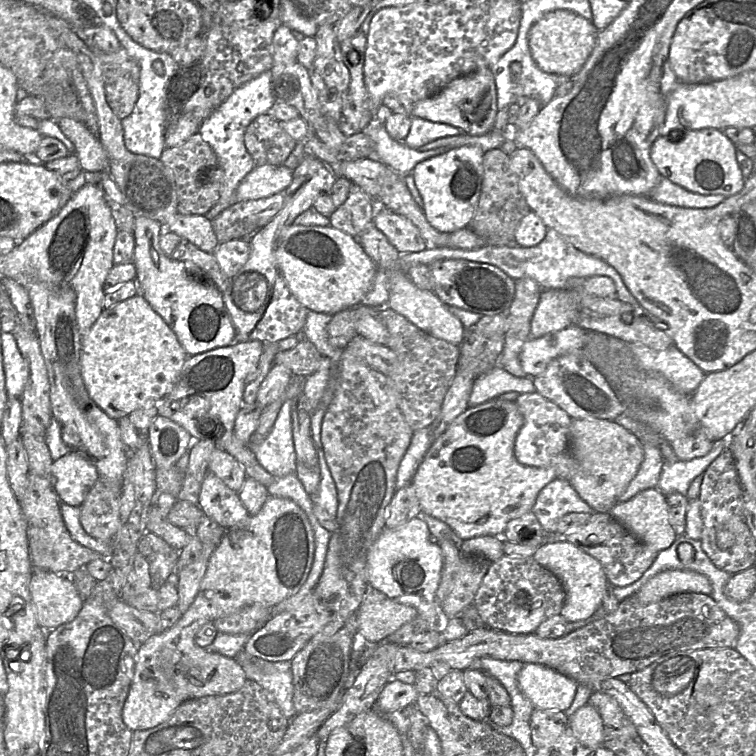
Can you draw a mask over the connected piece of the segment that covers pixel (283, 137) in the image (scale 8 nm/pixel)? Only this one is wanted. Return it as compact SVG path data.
M271 114L256 117L246 128L245 147L256 166L283 165L297 141L281 128Z

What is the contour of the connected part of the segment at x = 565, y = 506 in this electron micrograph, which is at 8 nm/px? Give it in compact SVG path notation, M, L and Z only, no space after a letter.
M558 477L539 492L531 512L548 534L555 533L557 522L566 514L595 513L567 480Z

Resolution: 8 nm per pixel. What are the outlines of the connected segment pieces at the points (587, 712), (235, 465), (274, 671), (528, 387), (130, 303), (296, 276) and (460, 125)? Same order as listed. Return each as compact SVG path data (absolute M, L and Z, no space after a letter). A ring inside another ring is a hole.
M588 703L568 717L568 728L573 736L586 747L596 748L603 745L602 719L597 710Z
M218 448L209 457L208 471L236 492L241 489L247 477L243 466L233 456Z
M241 651L235 659L244 669L247 679L266 689L288 719L295 715L290 661L267 661Z
M495 366L473 384L468 407L477 406L509 392L516 392L520 395L535 392L533 379L515 377Z
M141 293L103 309L88 333L82 335L81 371L91 399L111 418L119 420L158 402L171 391L187 353L175 333Z
M330 225L283 227L278 233L275 257L295 298L309 311L329 315L362 304L378 271L357 239Z
M488 67L455 78L437 94L413 103L412 111L412 117L444 123L471 136L482 136L489 133L493 128L496 114L496 86L493 74Z

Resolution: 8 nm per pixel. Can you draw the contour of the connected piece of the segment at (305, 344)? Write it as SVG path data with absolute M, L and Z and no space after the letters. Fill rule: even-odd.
M301 339L291 350L277 352L273 363L285 366L292 374L307 377L317 371L320 359L321 355L313 343Z

